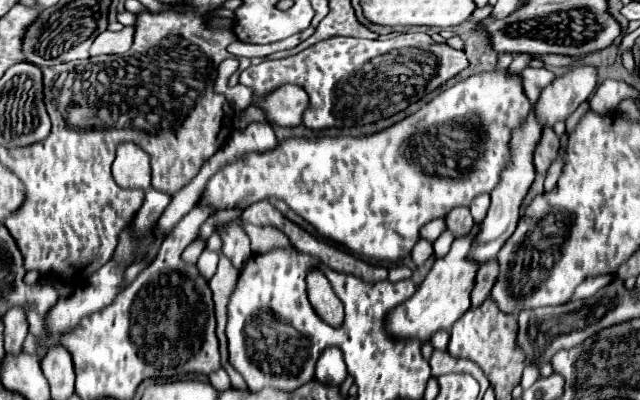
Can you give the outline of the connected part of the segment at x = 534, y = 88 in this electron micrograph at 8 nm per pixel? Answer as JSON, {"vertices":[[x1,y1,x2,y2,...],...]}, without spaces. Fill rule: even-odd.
{"vertices":[[524,68,522,70,522,86,524,92,528,96,528,100,534,104,534,100,538,100,542,88,546,88,546,84,552,84,556,78,554,72,546,70,546,68]]}

